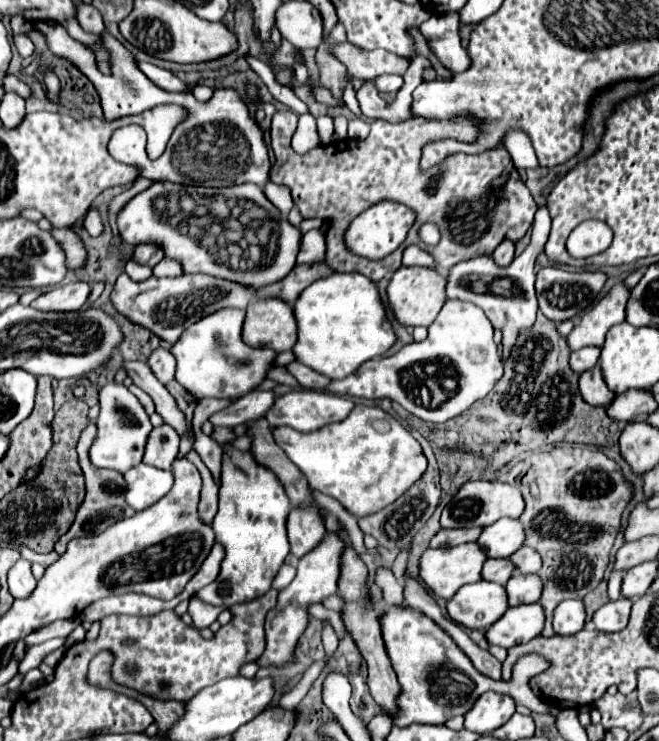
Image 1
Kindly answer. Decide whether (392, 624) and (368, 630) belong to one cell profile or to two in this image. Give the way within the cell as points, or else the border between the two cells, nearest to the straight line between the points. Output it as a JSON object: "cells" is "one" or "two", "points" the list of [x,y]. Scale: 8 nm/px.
{"cells":"two","points":[[382,611],[382,638],[387,655],[391,660],[400,683],[398,705]]}

